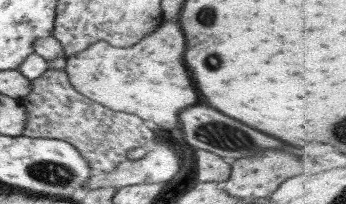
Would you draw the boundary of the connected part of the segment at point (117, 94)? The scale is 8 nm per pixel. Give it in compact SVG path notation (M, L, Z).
M178 18L164 21L142 40L129 48L97 41L72 57L61 56L48 62L48 69L65 70L77 92L107 109L151 120L167 130L175 128L180 124L179 114L200 102L189 72L185 70L187 66L183 64L185 36Z

